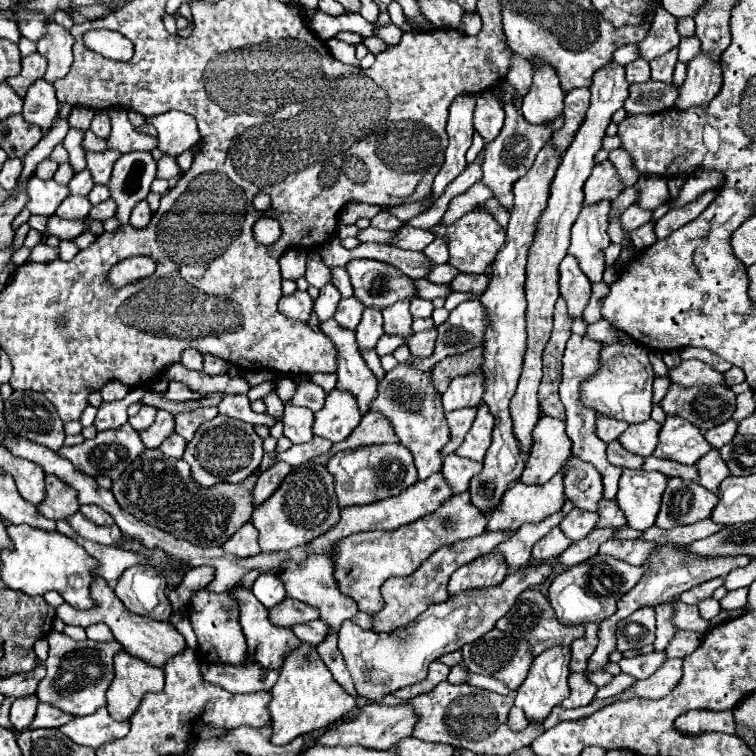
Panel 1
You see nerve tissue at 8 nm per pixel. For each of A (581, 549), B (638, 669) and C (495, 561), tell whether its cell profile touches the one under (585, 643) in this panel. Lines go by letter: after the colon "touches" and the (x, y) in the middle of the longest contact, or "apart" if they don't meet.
A: apart
B: apart
C: apart

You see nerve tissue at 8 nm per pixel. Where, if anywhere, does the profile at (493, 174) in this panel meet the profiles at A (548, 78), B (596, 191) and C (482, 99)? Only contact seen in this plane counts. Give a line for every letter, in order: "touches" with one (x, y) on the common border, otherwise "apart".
A: touches (527, 120)
B: apart
C: touches (502, 125)

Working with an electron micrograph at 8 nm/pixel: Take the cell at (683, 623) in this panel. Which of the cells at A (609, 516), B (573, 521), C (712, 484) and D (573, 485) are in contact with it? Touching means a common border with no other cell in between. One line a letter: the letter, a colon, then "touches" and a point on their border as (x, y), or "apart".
A: apart
B: apart
C: apart
D: apart

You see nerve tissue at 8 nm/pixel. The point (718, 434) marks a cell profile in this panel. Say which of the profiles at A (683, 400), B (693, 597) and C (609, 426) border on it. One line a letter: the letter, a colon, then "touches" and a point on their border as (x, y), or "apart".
A: touches (716, 425)
B: apart
C: apart

